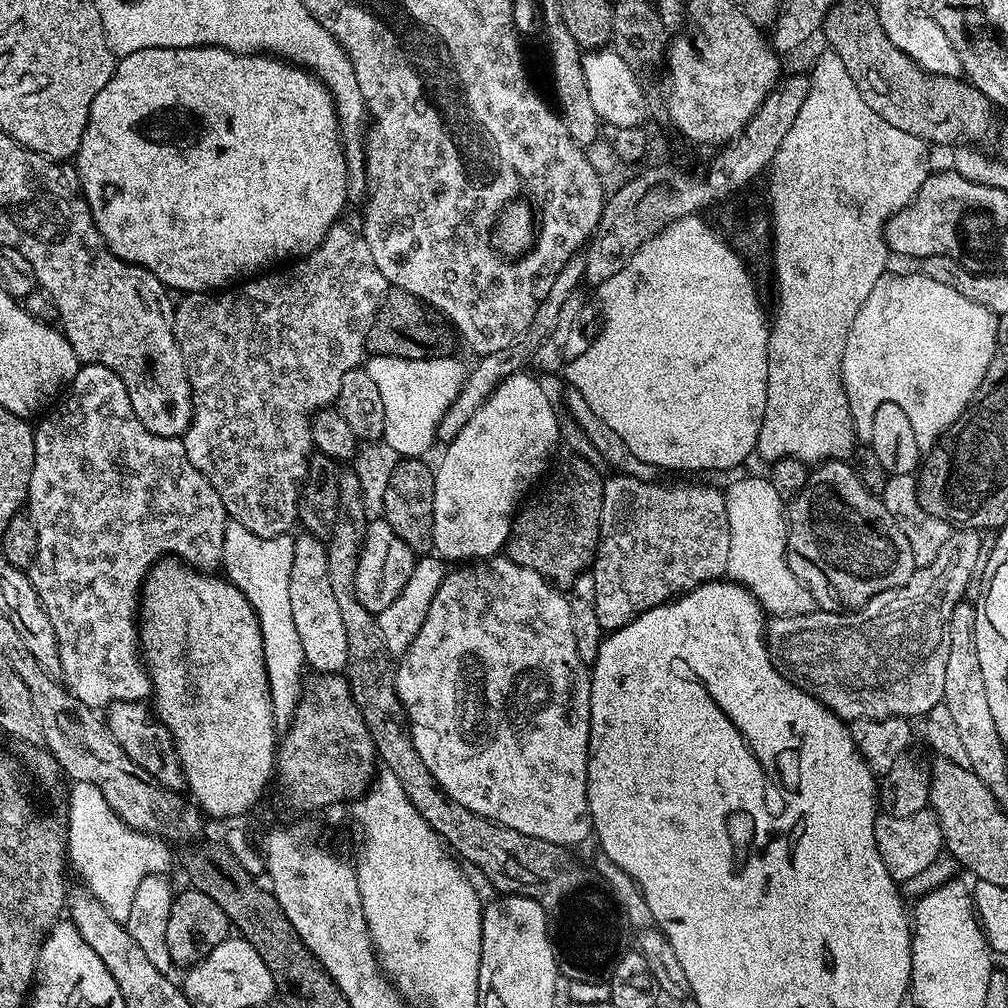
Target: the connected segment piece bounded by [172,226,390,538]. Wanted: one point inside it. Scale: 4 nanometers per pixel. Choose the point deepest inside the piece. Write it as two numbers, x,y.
263,357

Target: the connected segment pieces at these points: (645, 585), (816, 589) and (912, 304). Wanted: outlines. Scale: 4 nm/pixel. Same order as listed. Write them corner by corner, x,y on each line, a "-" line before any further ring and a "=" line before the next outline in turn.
612,474
604,480
602,490
602,506
600,507
600,538
596,542
596,554
592,557
590,574
594,578
594,614
598,614
598,626
605,633
617,632
626,626
641,612
663,604
677,596
684,595
699,584
707,584
709,580
721,579
727,573
730,562
730,518
726,518
726,502
724,492
711,483
705,484
664,484
665,482
642,482
633,476
=
826,460
817,463
808,473
806,486
802,486
802,490
797,496
792,497
787,505
786,519
788,522
788,539
784,545
784,554
788,557
790,570
796,575
798,582
802,582
806,586
806,590
810,590
810,594
816,599
817,605
823,611
838,612
864,604
870,598
874,598
886,590
897,588
906,582
910,582
910,578
916,573
917,566
914,562
914,554
910,554
910,542
906,542
906,534
902,534
902,530
898,530
898,522
894,522
894,518
890,518
890,510
886,510
883,499
879,495
872,493
859,481
856,469
851,463
842,460
=
885,274
876,283
874,290
870,290
870,298
866,298
866,302
862,302
862,310
858,310
858,314
854,314
854,322
848,331
846,346
842,350
840,377
844,383
845,392
850,394
849,410
856,427
857,441
864,442
871,437
874,410
878,406
882,406
882,402
894,402
894,406
902,406
902,414
906,414
906,418
910,418
910,427
914,430
914,442
918,442
921,450
933,448
936,441
944,435
944,431
967,410
972,395
976,393
977,386
982,382
982,378
986,374
986,366
990,366
990,358
996,349
997,313
978,302
970,302
970,298
962,298
962,294
958,294
956,290
934,278
923,274
915,275
892,276
892,274

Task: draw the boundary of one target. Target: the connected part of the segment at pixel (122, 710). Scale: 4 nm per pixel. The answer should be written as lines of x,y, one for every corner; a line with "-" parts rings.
138,700
114,702
106,709
106,723
114,742
118,742
128,757
142,766
142,770
146,770
146,774
150,774
161,788
180,790
185,787
184,771
176,756
176,743
172,741
172,735
166,726
154,718
147,703

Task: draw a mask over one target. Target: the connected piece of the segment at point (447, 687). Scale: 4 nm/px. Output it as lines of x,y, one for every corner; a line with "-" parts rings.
497,554
487,560
481,560
476,563
468,562
463,566
453,568
456,569
453,572
451,569
445,575
444,581
438,586
438,594
434,594
434,602
430,602
430,610
426,614
426,622
422,622
422,630
418,630
418,638
414,638
414,642
410,642
406,654
399,657
398,663
394,668
396,696
400,699
403,715
405,717
408,715
409,721
407,720
407,723
410,725
410,735
414,742
414,750
418,754
418,758
426,766
426,770
430,770
430,774
436,780
436,786
441,788
446,794
450,794
450,798
454,798
454,802
462,802
462,806
466,806
466,810
474,810
474,814
485,816
488,820
498,822
510,830
518,830
518,834
526,834
530,838
538,838
542,842
550,842
561,846
580,844
587,836
589,839
592,832
592,816
588,813
588,735
590,734
590,686
592,685
592,678
589,665
584,664
582,658
578,658
578,646
574,646
572,606
569,597
561,589
549,584
547,580
543,580
534,570
530,570
526,566
518,566
504,554

